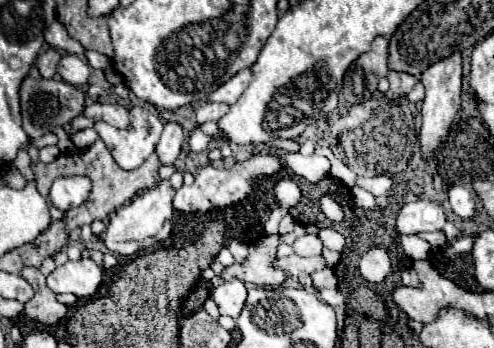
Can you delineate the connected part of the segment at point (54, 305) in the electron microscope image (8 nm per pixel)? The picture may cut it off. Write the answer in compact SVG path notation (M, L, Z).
M26 266L22 268L22 276L34 288L34 298L24 304L24 314L42 324L56 324L66 316L68 308L56 300L56 294L46 286L46 278L38 268Z

